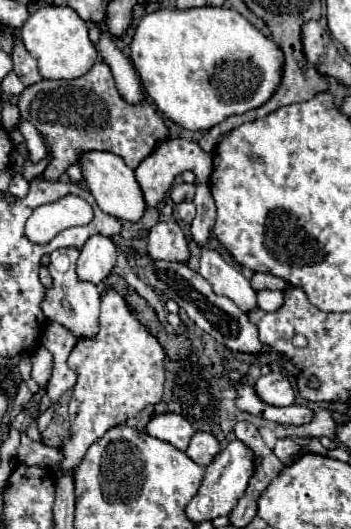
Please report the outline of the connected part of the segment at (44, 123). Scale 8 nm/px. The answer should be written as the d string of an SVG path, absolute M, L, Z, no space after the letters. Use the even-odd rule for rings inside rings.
M96 62L90 72L74 80L42 80L20 94L20 116L36 126L50 146L52 160L40 178L58 182L72 164L78 164L82 154L92 150L112 152L120 156L130 168L152 154L156 144L168 136L162 116L152 104L132 106L124 102L114 86L110 68L104 62Z

